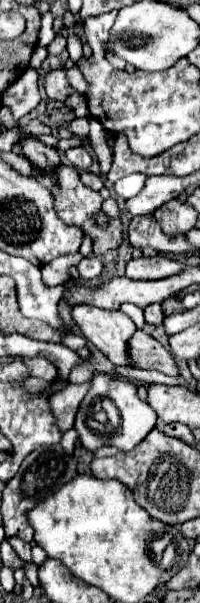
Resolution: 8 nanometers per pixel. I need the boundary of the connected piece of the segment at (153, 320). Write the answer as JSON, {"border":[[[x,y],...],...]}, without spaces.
{"border":[[[152,304],[152,306],[148,306],[148,308],[144,310],[144,318],[146,318],[146,322],[152,324],[152,326],[162,324],[164,314],[162,314],[162,310],[160,310],[160,304]]]}

